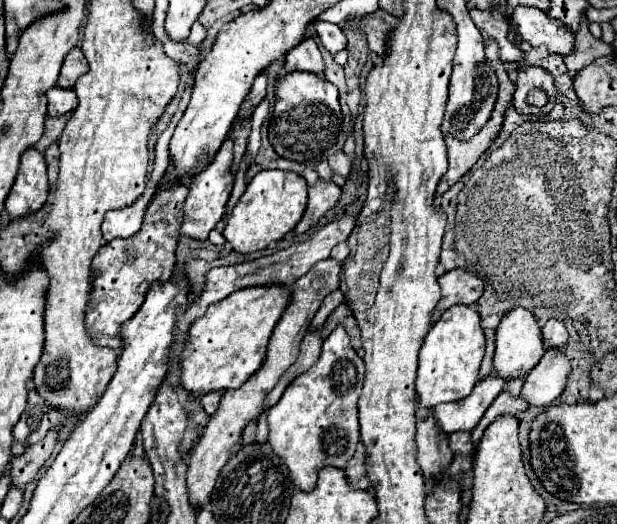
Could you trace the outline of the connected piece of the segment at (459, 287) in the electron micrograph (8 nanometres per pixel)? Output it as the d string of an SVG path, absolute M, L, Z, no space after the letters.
M464 268L446 272L438 278L438 284L442 288L442 298L432 312L432 324L454 304L474 304L484 290L484 282Z

